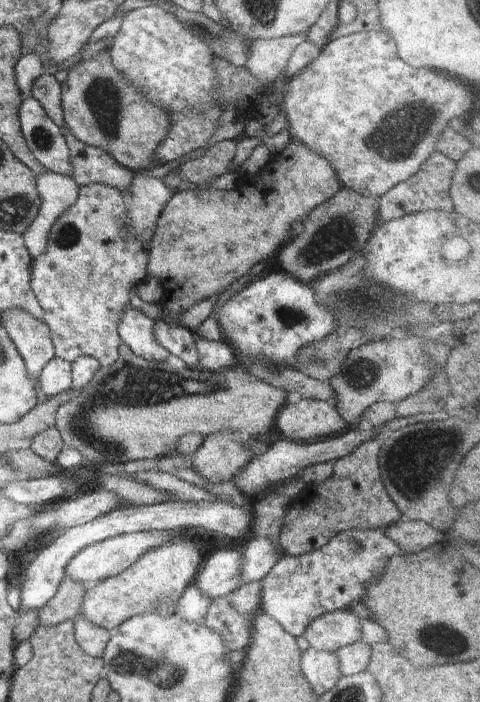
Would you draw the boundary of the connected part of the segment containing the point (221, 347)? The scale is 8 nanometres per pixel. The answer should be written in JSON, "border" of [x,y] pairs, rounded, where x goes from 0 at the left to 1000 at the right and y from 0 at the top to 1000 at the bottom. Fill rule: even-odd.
{"border":[[[408,477],[406,491],[415,507],[413,524],[421,528],[483,526],[498,519],[488,499],[467,484],[440,486]]]}

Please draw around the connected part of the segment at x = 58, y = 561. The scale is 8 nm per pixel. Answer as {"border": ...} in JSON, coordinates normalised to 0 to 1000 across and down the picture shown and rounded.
{"border":[[[356,712],[319,719],[258,718],[192,744],[138,754],[121,768],[113,768],[83,783],[75,795],[54,808],[54,821],[44,838],[44,863],[35,872],[42,875],[46,870],[83,869],[117,846],[123,832],[135,822],[138,805],[154,795],[154,791],[175,779],[217,768],[296,756],[410,752],[431,762],[454,758],[454,761],[483,766],[483,769],[508,769],[508,766],[523,765],[525,746],[525,728],[508,722],[477,719],[467,714],[383,715]]]}

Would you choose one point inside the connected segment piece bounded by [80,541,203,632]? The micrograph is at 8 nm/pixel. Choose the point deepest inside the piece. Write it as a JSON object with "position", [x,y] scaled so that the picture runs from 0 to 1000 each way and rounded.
{"position":[321,830]}

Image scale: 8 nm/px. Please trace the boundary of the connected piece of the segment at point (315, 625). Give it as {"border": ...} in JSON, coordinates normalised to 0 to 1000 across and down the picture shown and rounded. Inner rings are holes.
{"border":[[[729,866],[667,877],[642,890],[631,903],[646,922],[698,929],[750,912],[750,905],[750,882]]]}

